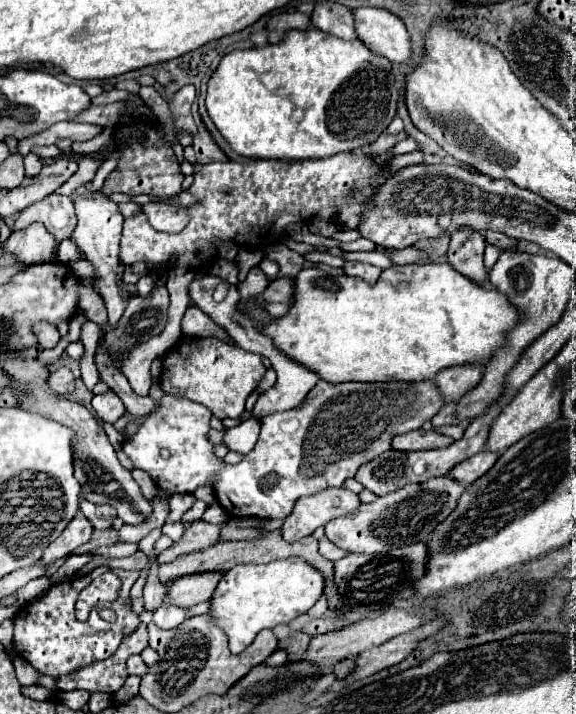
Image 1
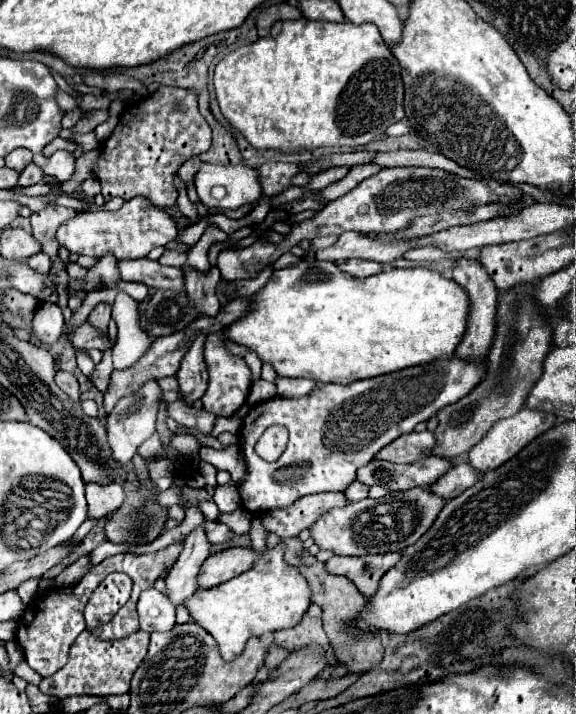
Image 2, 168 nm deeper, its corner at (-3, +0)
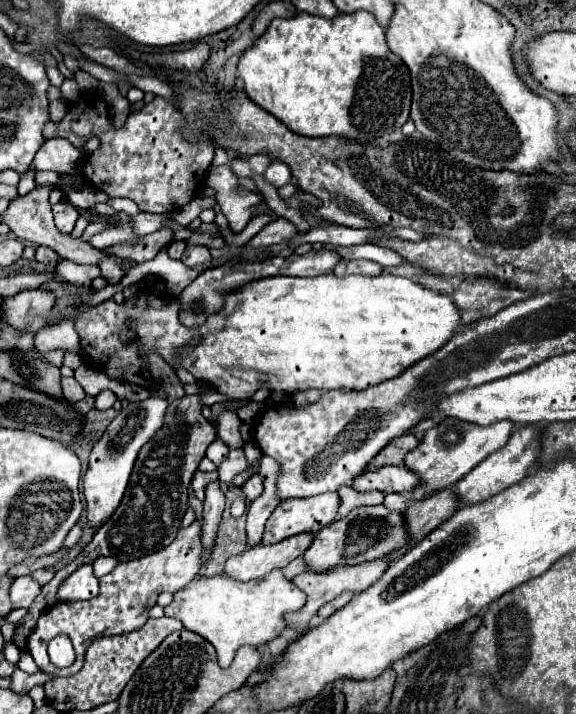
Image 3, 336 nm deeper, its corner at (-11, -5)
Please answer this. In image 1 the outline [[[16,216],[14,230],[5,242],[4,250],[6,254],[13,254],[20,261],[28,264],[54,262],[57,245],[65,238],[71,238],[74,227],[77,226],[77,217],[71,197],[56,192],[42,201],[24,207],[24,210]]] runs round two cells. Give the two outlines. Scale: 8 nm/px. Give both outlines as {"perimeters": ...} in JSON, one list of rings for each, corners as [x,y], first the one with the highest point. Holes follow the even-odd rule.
{"perimeters":[[[[56,192],[42,201],[24,207],[24,210],[16,216],[15,227],[13,227],[15,231],[26,229],[32,223],[41,222],[54,236],[57,245],[65,238],[71,238],[74,227],[77,226],[77,217],[71,197]]],[[[41,222],[32,223],[26,229],[13,230],[5,242],[6,254],[13,254],[28,264],[54,262],[56,240]]]]}

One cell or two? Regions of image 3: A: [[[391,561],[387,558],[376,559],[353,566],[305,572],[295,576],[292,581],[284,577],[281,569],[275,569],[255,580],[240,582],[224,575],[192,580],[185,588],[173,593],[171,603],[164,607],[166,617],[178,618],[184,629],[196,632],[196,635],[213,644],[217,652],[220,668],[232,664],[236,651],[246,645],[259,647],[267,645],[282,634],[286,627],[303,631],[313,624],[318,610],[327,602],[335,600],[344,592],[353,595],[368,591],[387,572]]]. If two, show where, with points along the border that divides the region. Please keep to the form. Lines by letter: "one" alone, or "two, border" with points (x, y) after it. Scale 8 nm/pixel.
A: two, border (290, 581), (305, 593), (306, 601), (298, 610), (292, 611), (286, 617), (287, 626)

